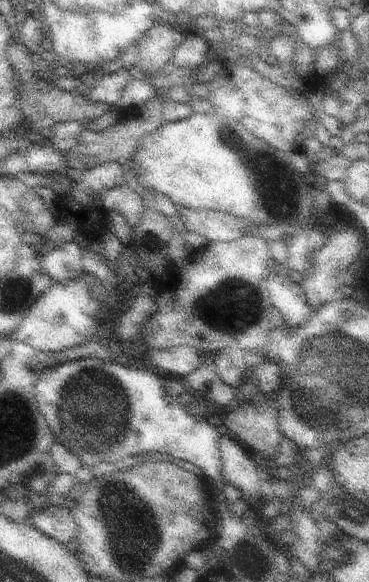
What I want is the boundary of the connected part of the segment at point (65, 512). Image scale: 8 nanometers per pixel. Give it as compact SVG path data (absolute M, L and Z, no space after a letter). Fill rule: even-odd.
M45 506L43 510L31 510L29 518L25 520L27 526L33 526L43 536L53 538L55 542L61 542L65 546L73 546L73 538L79 532L79 526L73 518L71 508L65 506Z

